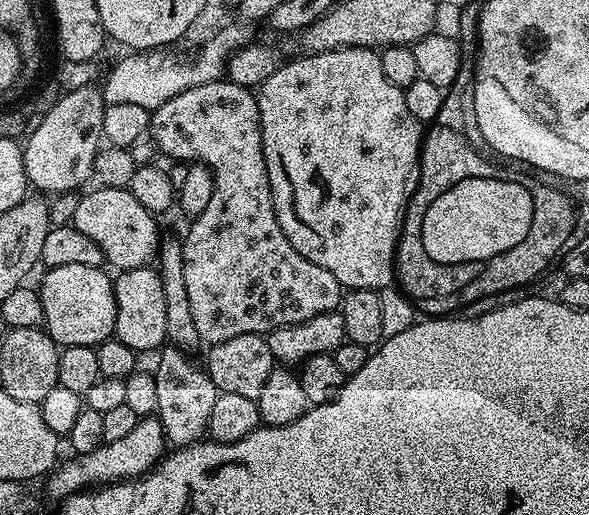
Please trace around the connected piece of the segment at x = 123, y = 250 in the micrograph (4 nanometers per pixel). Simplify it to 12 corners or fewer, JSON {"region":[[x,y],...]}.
{"region":[[95,186],[72,225],[118,271],[158,254],[155,216],[125,187]]}

